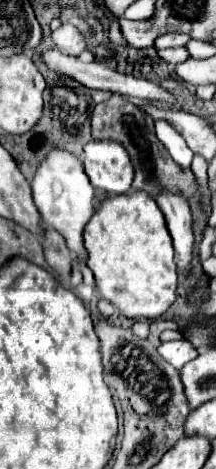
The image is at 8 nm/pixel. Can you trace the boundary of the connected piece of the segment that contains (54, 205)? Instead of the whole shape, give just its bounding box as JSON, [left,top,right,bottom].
[31,151,93,263]

